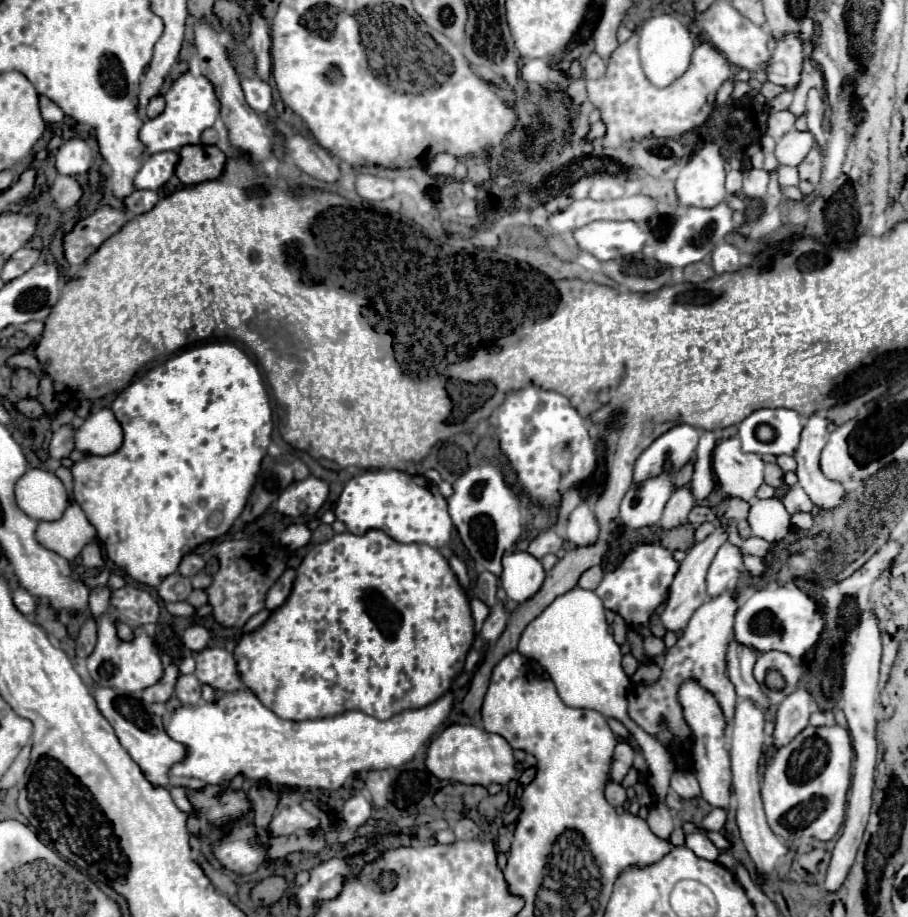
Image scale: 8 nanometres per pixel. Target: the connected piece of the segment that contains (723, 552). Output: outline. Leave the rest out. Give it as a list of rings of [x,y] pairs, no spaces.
[[[730,542],[722,544],[722,548],[716,552],[708,574],[706,574],[706,588],[710,596],[722,594],[726,588],[732,588],[738,582],[742,568],[742,552],[740,548],[732,546]]]

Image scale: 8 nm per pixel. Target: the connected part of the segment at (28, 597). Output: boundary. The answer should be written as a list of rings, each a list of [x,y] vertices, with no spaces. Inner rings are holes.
[[[18,586],[14,592],[12,592],[12,598],[14,598],[14,604],[16,608],[28,616],[28,614],[34,614],[34,608],[36,608],[36,598],[22,586]]]

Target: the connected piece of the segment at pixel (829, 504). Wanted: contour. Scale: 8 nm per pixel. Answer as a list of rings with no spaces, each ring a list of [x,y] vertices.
[[[820,416],[808,418],[794,458],[798,462],[796,476],[800,480],[800,486],[812,498],[812,502],[820,508],[834,508],[842,502],[844,488],[842,484],[834,480],[826,480],[826,476],[822,476],[820,452],[826,446],[826,438],[828,438],[826,426],[828,426],[828,420]]]

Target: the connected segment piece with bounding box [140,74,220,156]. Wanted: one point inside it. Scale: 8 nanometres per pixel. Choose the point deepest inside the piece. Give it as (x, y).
(191, 107)

